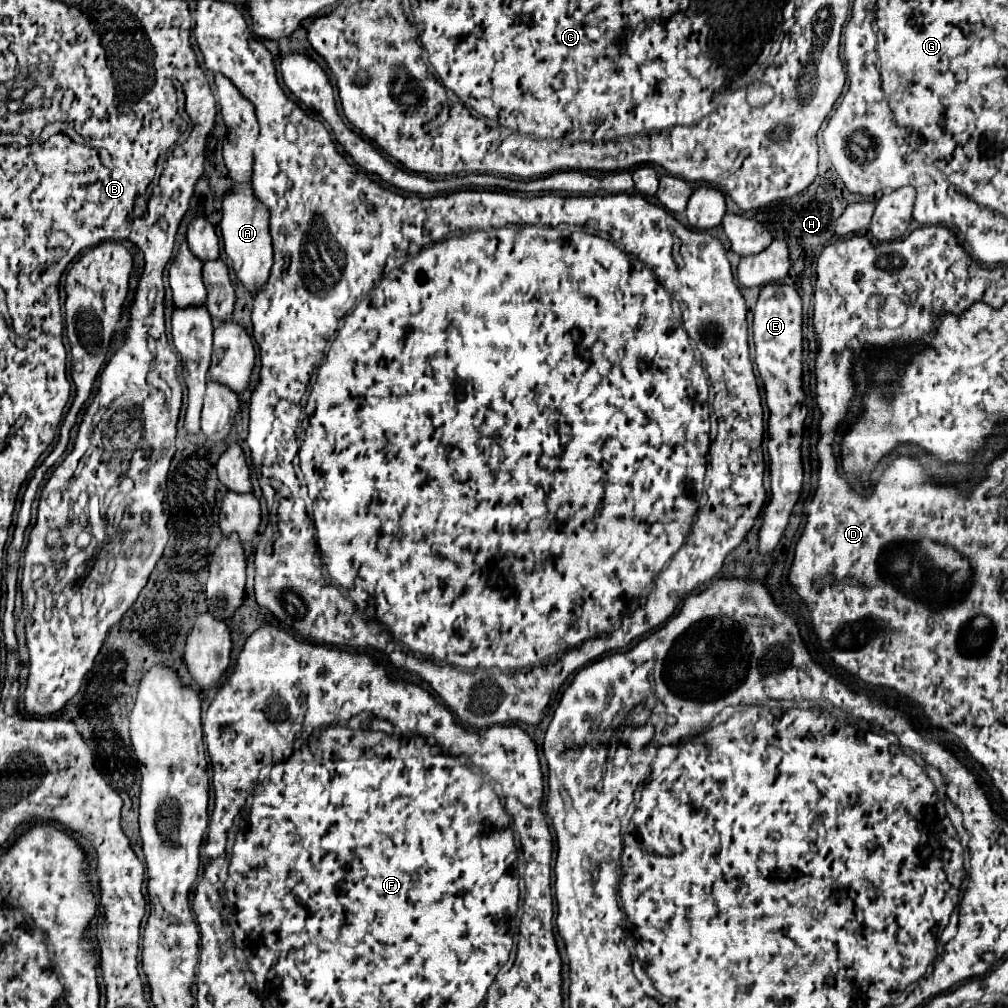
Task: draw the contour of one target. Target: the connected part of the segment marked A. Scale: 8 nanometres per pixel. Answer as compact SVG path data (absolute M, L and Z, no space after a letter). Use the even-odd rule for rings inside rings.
M232 185L224 197L224 217L222 217L222 239L224 251L232 261L232 269L238 281L256 293L266 285L272 267L272 241L268 233L268 211L252 195L252 185Z

